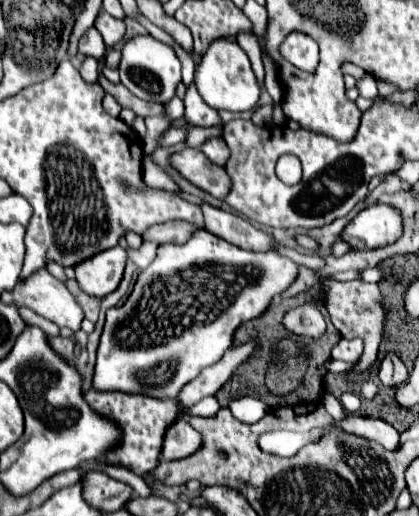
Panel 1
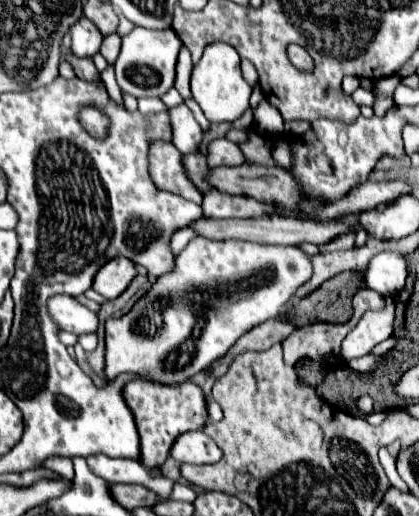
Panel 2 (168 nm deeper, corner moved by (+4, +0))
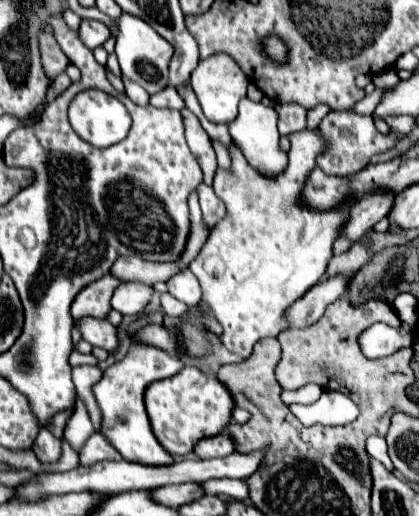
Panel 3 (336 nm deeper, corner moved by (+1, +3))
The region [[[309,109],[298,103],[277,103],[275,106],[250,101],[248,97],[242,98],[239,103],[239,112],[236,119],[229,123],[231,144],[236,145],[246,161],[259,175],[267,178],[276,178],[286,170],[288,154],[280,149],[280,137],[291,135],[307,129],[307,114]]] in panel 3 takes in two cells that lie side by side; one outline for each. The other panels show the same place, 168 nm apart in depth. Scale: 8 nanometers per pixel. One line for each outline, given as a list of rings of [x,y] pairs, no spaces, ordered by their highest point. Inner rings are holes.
[[[244,97],[240,100],[236,119],[227,125],[232,138],[231,144],[240,149],[253,170],[267,178],[276,178],[286,170],[289,162],[288,154],[280,149],[281,133],[278,131],[277,123],[278,113],[276,113],[274,106],[268,107],[261,102],[255,103],[255,101],[250,101],[248,97]]]
[[[277,103],[274,106],[278,113],[278,131],[283,136],[307,129],[309,109],[298,103]]]

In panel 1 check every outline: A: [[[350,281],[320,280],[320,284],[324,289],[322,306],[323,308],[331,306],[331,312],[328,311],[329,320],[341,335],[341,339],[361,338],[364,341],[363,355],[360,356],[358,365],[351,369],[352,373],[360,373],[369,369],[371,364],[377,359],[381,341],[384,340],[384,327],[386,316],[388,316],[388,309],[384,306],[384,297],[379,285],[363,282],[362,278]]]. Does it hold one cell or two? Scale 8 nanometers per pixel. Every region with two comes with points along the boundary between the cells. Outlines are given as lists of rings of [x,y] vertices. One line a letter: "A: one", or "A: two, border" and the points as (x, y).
A: one

